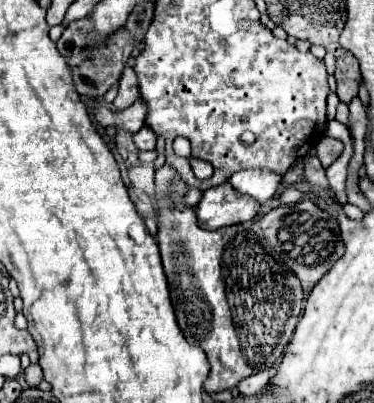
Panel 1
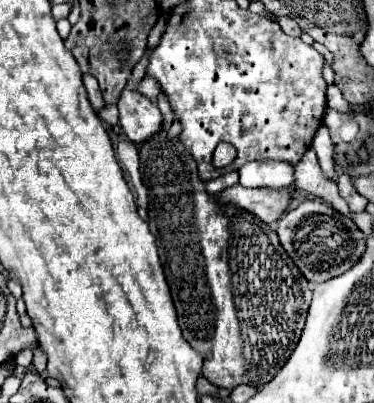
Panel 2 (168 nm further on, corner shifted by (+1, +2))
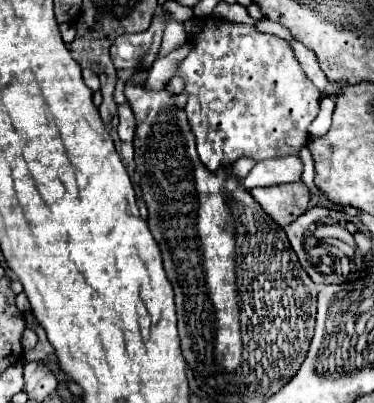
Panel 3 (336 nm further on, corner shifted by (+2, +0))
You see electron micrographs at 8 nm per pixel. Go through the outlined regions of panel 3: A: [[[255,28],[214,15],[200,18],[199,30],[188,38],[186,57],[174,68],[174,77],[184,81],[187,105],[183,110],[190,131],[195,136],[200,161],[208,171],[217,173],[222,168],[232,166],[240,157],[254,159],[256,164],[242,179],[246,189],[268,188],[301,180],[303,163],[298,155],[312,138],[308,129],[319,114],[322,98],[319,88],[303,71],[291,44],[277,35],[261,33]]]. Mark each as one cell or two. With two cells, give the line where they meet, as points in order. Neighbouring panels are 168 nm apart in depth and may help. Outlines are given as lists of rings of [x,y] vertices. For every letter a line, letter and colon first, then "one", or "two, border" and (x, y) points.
A: two, border (297, 156), (295, 154), (277, 155), (256, 162)

